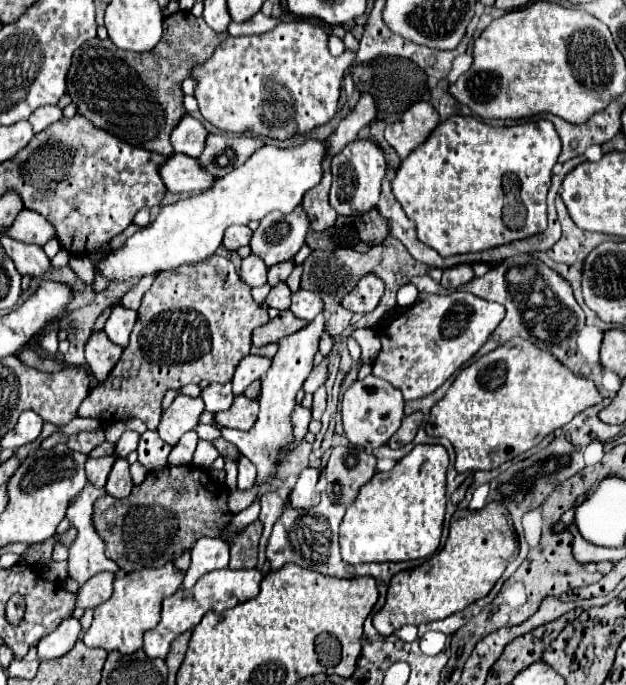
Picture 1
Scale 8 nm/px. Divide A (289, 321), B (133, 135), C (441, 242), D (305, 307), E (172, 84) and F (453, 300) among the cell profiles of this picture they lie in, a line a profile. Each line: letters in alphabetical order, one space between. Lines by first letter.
A
B E
C
D
F

